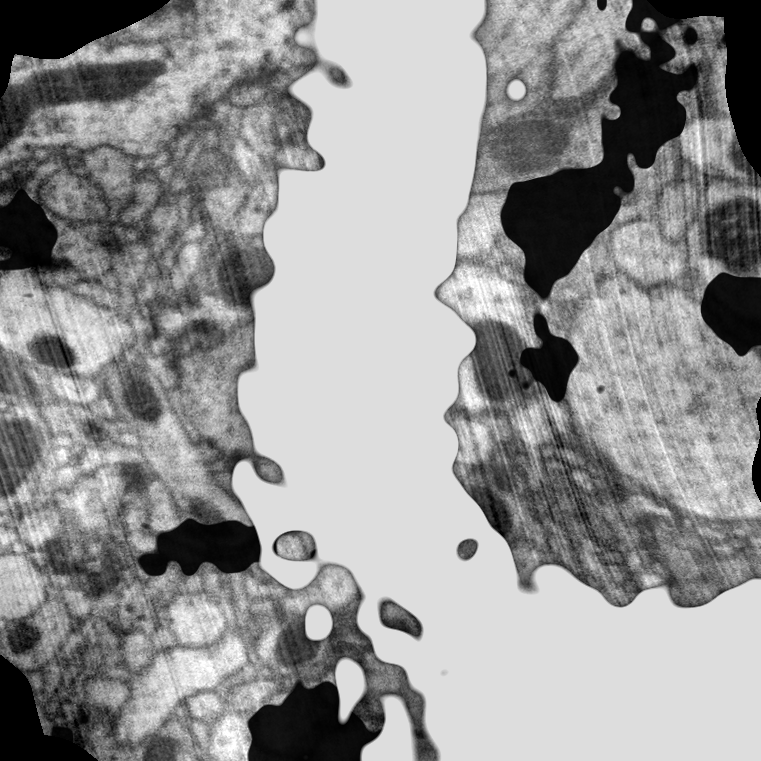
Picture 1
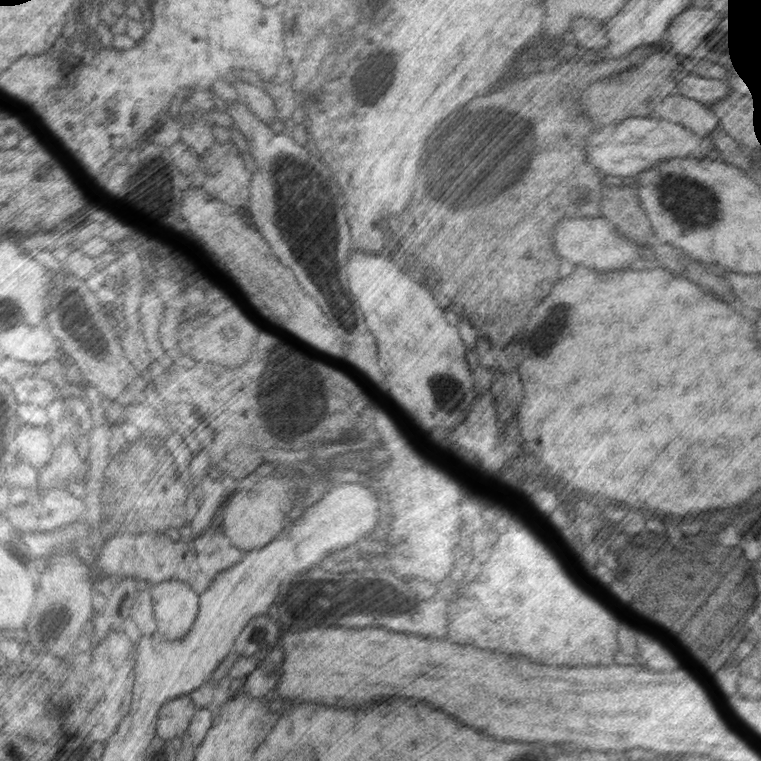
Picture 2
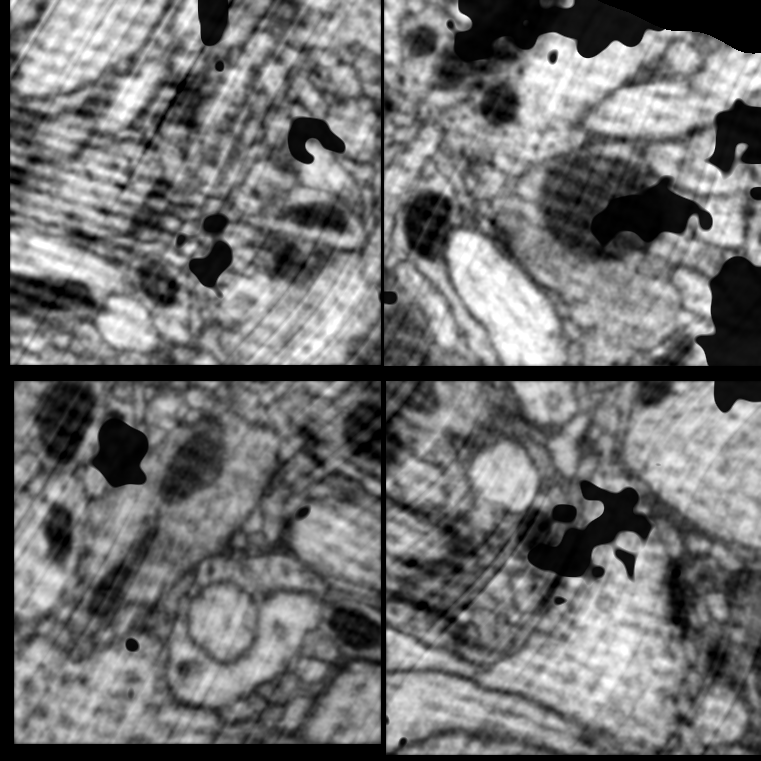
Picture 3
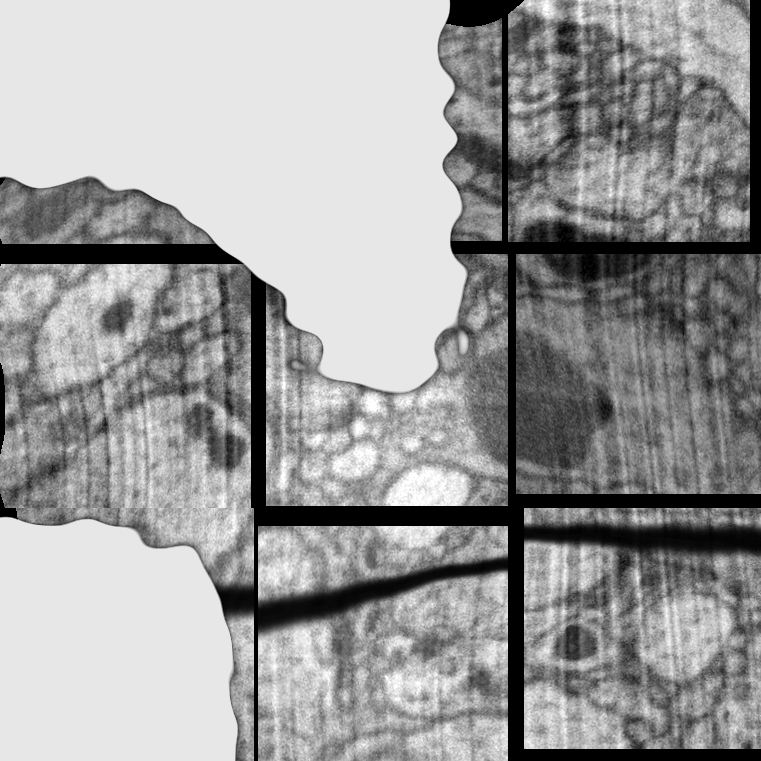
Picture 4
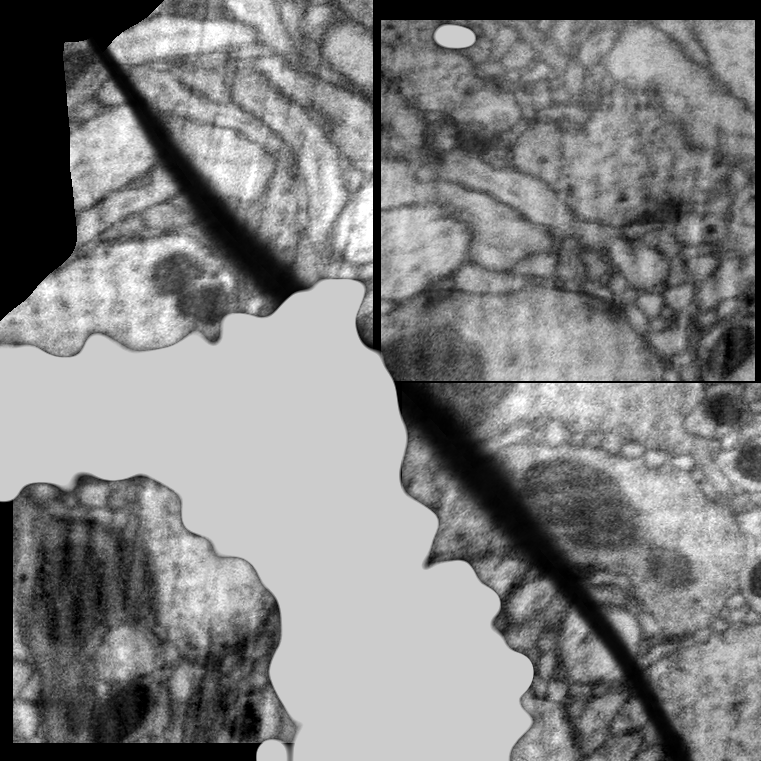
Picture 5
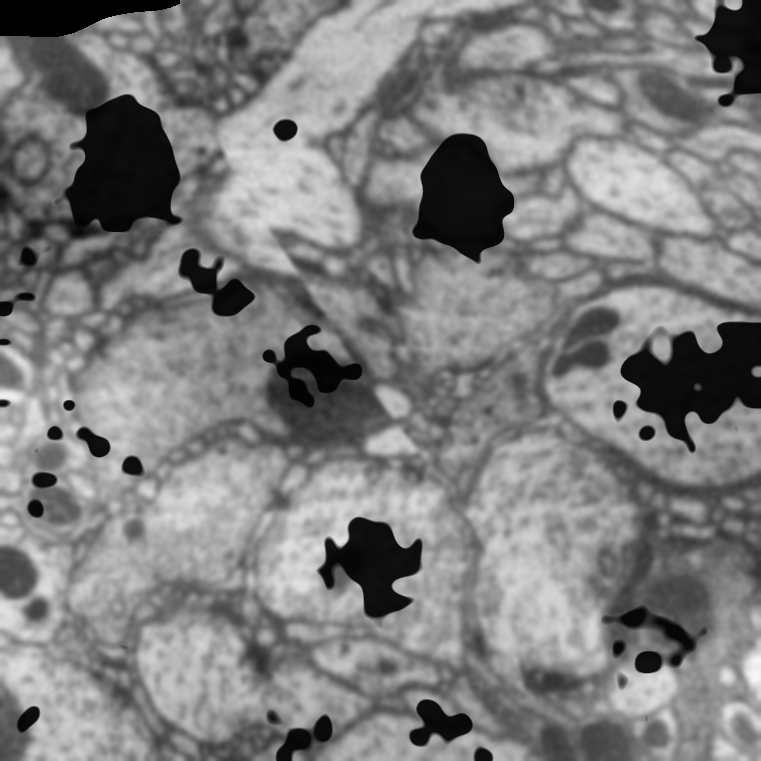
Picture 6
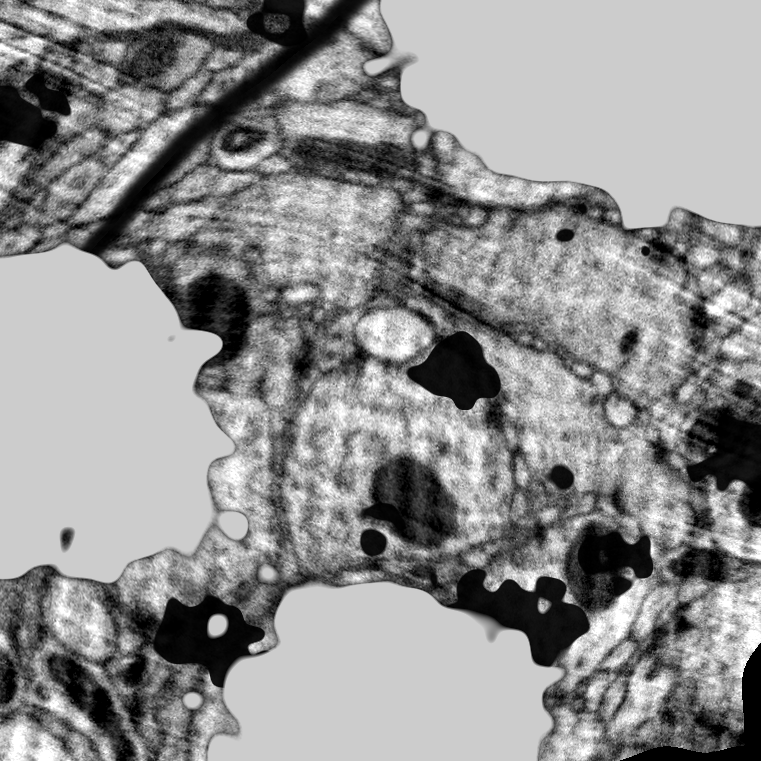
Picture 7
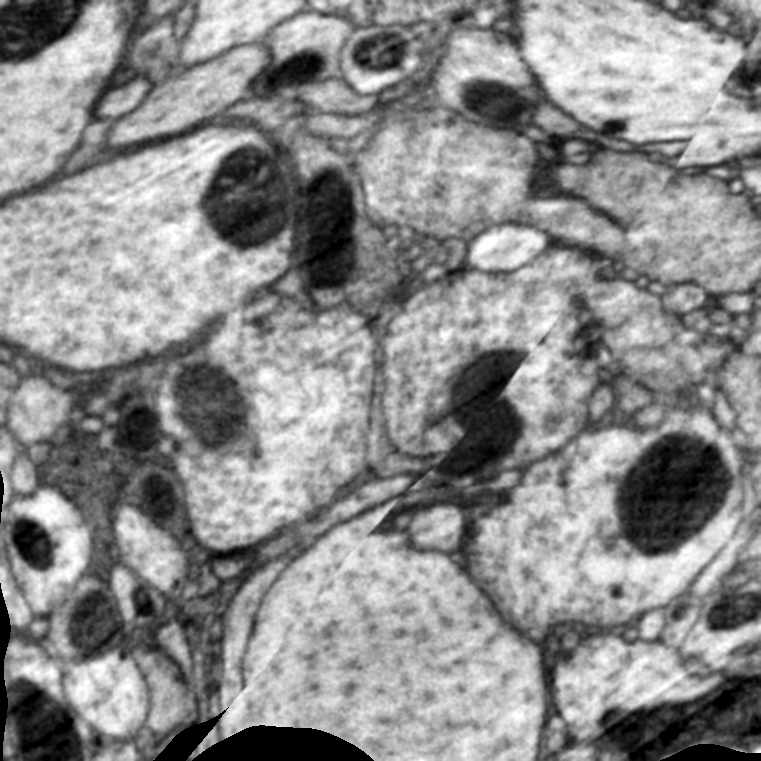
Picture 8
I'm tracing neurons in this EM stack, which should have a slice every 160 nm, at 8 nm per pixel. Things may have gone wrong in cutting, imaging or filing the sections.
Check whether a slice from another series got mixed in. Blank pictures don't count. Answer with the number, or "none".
none

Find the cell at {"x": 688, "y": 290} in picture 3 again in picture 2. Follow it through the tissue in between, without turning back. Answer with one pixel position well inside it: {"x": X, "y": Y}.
{"x": 590, "y": 240}

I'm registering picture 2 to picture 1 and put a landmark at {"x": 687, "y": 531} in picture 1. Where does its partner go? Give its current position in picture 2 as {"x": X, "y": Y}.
{"x": 644, "y": 535}

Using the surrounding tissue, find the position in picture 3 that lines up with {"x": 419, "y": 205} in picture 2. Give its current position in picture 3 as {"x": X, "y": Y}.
{"x": 549, "y": 227}

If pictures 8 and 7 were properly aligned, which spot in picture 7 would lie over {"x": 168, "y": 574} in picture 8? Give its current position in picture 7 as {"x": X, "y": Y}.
{"x": 85, "y": 635}

